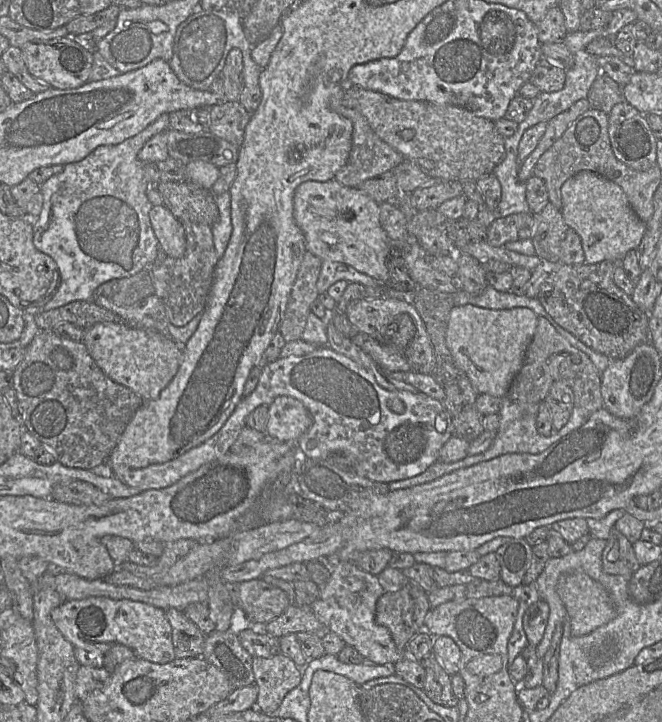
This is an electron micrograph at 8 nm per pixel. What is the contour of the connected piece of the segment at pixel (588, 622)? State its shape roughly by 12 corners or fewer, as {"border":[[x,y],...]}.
{"border":[[584,572],[557,583],[574,637],[616,617],[604,586]]}

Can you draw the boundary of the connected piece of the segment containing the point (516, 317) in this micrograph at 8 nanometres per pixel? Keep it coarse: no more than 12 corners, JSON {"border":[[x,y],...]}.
{"border":[[472,304],[446,345],[478,394],[503,398],[538,316]]}

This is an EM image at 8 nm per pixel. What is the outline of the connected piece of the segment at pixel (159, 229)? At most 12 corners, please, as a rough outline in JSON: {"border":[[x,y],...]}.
{"border":[[165,205],[149,218],[160,249],[173,258],[186,250],[182,223]]}

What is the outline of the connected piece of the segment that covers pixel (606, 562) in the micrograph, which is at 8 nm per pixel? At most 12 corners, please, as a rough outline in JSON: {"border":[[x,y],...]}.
{"border":[[613,527],[602,552],[607,574],[640,567],[633,544]]}

